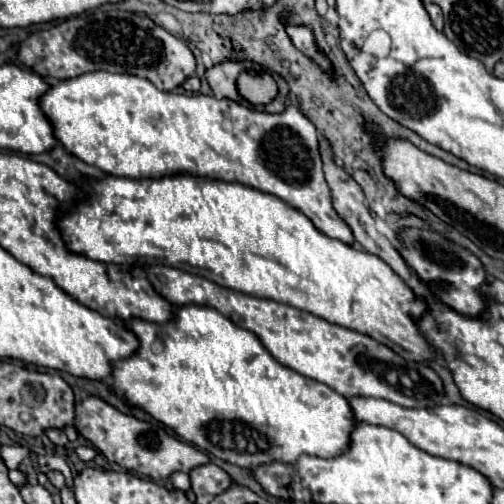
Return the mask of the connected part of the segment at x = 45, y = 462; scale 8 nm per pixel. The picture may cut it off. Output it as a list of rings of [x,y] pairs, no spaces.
[[[56,454],[36,455],[39,461],[40,471],[47,474],[50,470],[60,471],[65,479],[66,485],[73,486],[73,477],[66,461]]]

